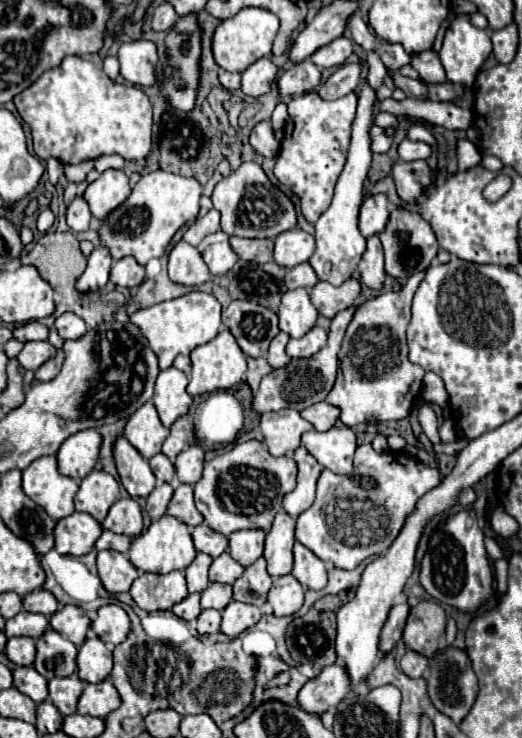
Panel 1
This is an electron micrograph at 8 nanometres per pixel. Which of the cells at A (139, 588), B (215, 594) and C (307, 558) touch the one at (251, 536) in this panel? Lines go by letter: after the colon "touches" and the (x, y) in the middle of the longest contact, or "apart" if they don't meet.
A: apart
B: apart
C: apart

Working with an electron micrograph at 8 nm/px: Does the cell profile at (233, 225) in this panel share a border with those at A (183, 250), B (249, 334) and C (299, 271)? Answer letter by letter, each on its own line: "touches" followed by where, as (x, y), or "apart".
A: apart
B: apart
C: apart

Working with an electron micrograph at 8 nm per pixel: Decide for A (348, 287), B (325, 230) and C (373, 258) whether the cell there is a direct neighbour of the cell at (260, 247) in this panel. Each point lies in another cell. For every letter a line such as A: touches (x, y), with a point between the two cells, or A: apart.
A: apart
B: apart
C: apart

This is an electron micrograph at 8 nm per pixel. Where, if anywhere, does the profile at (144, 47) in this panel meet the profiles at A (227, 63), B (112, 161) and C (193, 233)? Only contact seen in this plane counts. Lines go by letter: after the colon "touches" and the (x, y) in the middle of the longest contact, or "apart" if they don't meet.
A: apart
B: apart
C: apart

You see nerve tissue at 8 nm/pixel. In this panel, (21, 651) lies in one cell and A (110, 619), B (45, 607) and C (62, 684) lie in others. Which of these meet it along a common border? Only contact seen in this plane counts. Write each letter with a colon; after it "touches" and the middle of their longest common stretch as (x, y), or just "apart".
A: apart
B: apart
C: apart

